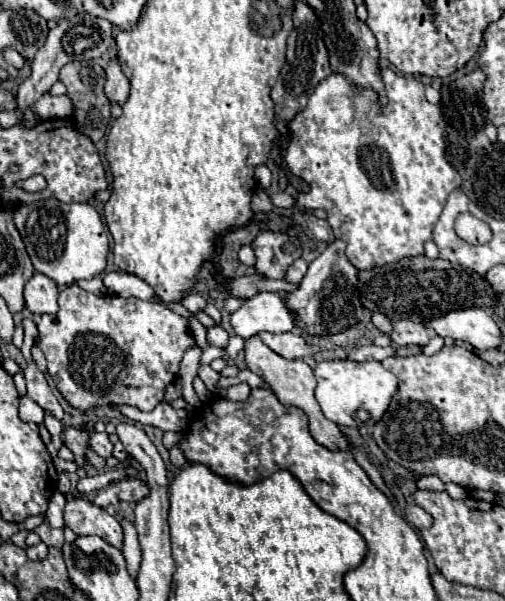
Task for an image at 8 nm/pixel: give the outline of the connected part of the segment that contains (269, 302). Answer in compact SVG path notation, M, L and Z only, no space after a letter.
M257 293L251 299L245 299L243 307L231 313L231 325L235 333L243 339L269 331L269 333L287 333L297 331L297 315L289 311L287 303L277 293Z

